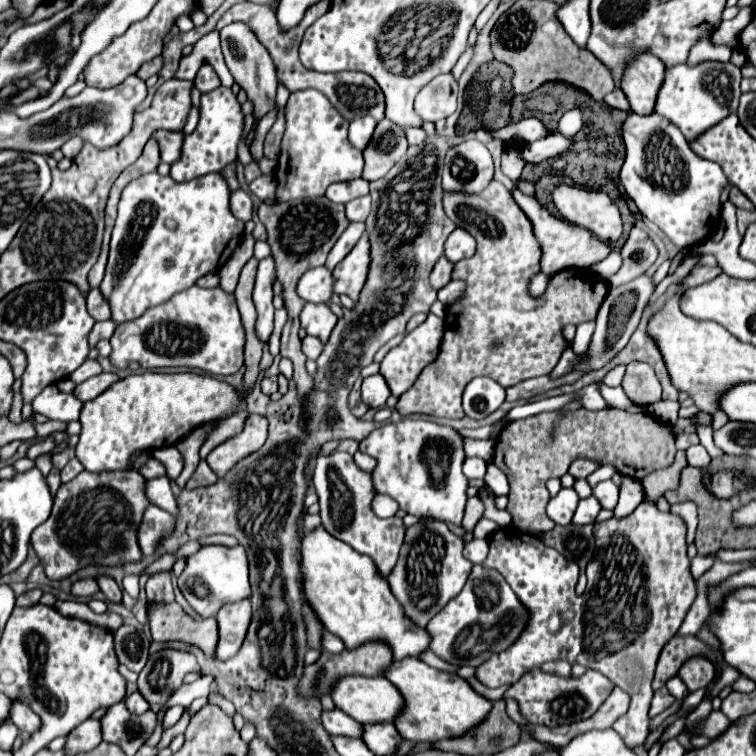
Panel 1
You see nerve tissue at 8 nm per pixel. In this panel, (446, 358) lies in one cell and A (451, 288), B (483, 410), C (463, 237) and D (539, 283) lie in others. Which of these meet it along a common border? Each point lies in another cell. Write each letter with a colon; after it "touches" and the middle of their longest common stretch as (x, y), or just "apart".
A: touches (460, 293)
B: touches (472, 379)
C: touches (465, 258)
D: touches (529, 286)

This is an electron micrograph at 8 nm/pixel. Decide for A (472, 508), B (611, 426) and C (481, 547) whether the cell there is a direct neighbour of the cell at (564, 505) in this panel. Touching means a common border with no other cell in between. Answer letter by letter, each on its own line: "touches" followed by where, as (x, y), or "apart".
A: apart
B: touches (547, 514)
C: apart

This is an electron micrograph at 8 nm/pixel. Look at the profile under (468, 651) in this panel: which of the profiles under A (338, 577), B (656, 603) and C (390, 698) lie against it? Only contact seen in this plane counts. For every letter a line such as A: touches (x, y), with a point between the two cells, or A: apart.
A: touches (429, 635)
B: touches (520, 602)
C: apart

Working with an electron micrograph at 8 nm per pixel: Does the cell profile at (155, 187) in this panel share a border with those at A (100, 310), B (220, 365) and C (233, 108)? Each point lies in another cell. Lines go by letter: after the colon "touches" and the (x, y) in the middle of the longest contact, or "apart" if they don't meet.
A: touches (107, 302)
B: touches (157, 305)
C: touches (193, 178)

